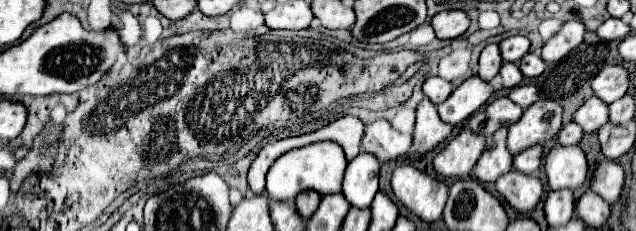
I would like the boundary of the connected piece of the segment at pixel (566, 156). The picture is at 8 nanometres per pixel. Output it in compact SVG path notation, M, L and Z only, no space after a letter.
M553 146L545 158L545 174L551 190L579 188L587 178L587 158L579 146Z

